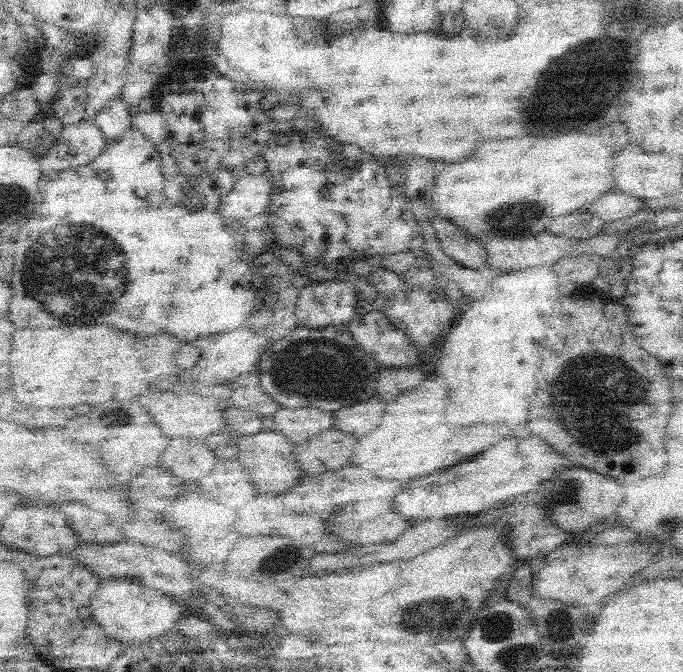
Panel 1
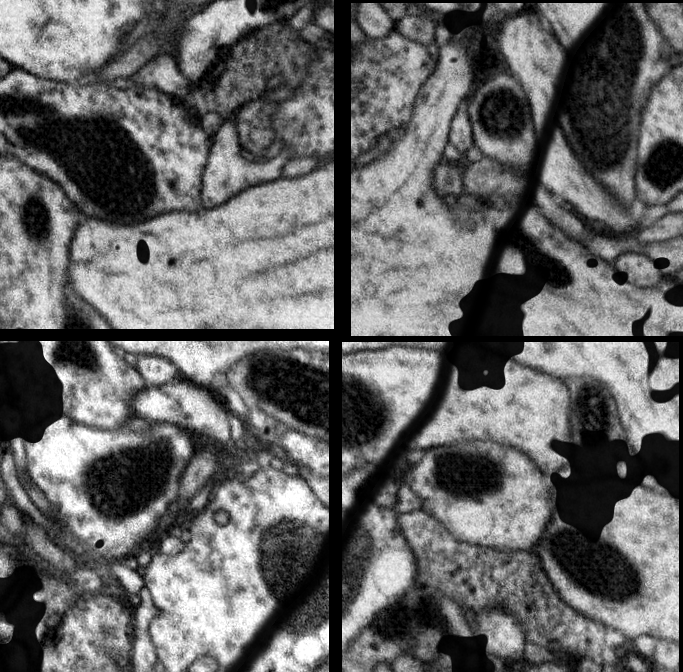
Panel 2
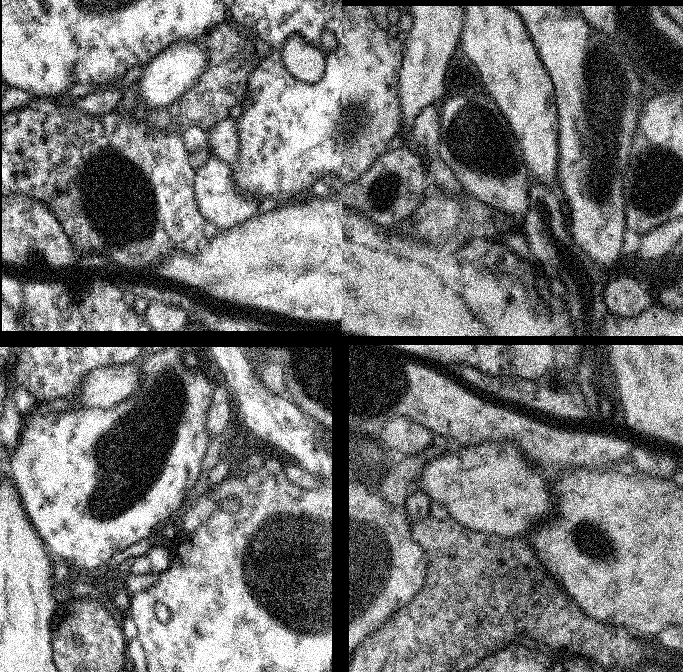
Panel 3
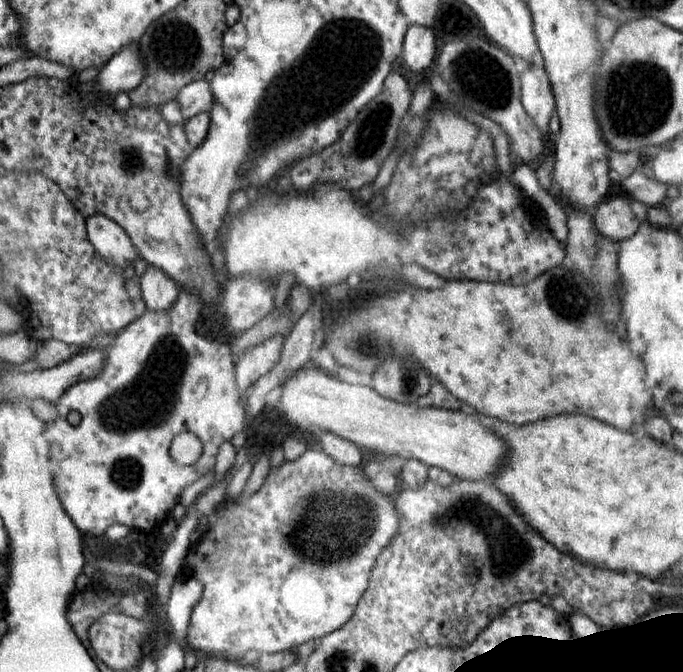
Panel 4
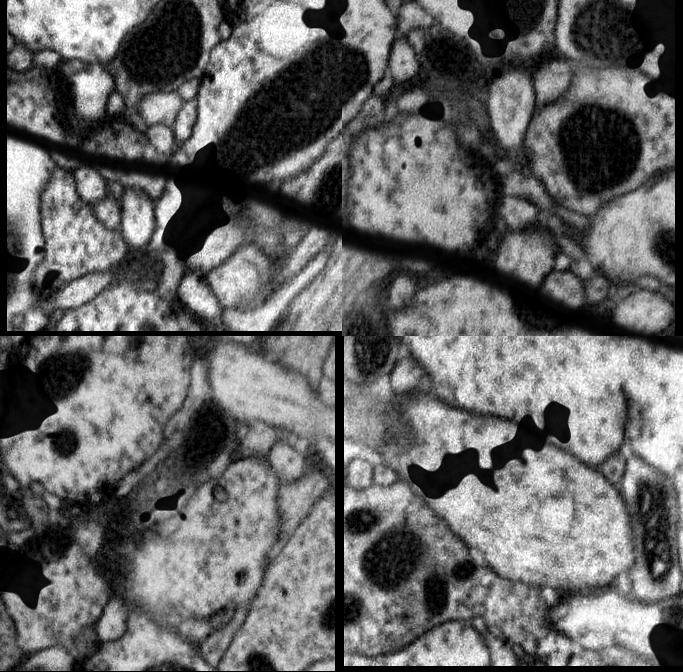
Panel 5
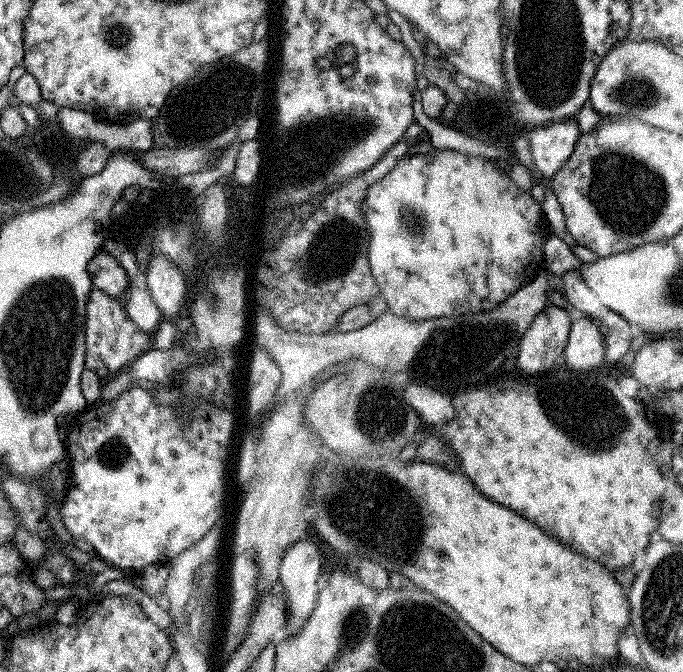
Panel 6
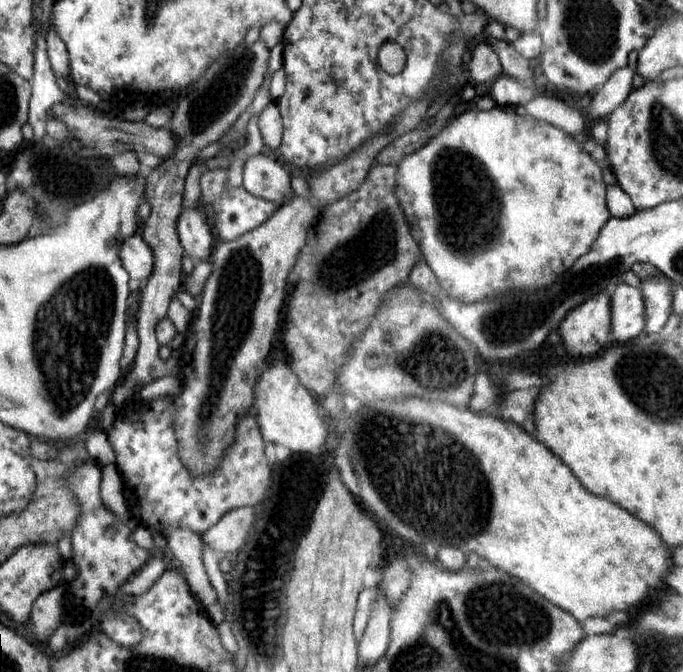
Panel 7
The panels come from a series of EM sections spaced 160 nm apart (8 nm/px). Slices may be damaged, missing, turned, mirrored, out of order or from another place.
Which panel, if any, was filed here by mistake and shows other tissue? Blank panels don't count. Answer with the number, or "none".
1

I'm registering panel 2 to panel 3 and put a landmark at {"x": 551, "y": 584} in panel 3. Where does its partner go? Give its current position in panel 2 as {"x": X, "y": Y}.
{"x": 520, "y": 588}

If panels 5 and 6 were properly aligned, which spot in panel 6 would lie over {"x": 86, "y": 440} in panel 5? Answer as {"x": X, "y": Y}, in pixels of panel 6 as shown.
{"x": 144, "y": 515}

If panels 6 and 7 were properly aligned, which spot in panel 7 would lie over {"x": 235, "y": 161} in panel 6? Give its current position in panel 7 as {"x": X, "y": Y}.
{"x": 256, "y": 136}

